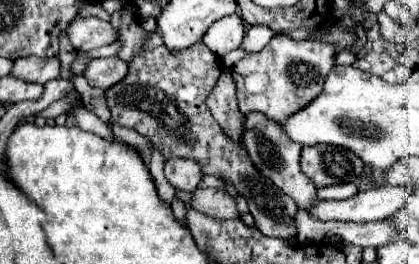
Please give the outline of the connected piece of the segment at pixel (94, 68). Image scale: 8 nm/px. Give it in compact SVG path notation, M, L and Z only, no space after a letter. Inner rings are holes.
M106 57L106 59L92 59L88 63L88 69L84 71L84 77L92 87L98 87L102 91L116 85L116 81L122 81L128 75L128 63L120 61L118 57Z

